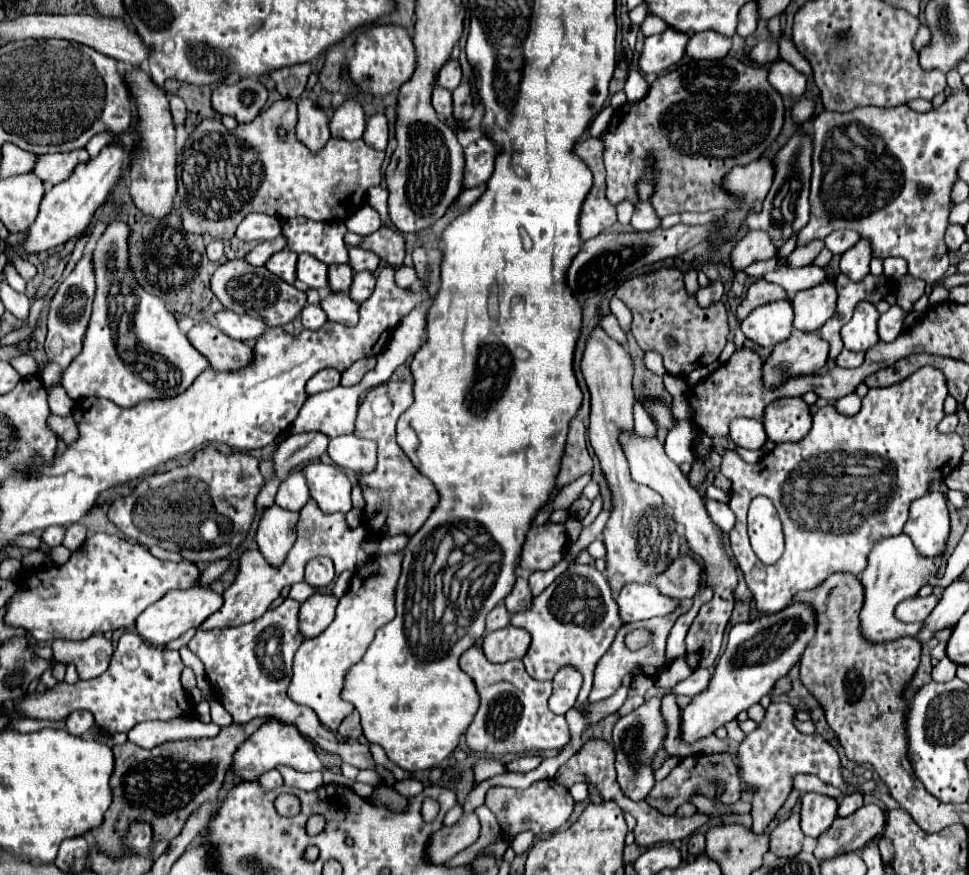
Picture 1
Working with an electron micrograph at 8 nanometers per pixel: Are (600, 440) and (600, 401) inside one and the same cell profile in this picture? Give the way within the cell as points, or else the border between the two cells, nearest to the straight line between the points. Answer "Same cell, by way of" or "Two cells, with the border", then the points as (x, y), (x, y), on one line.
Same cell, by way of (600, 421)

